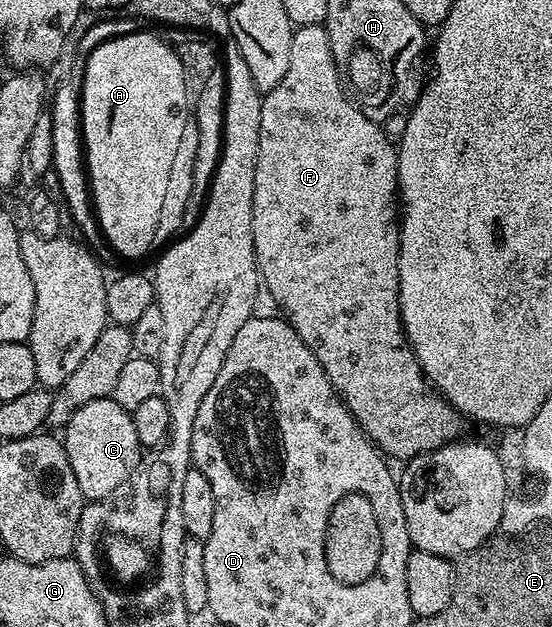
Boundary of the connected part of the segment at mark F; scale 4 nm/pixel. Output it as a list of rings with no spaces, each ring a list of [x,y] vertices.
[[[304,24],[295,27],[294,37],[292,38],[292,54],[288,58],[288,74],[284,74],[284,78],[280,78],[280,86],[273,88],[271,92],[265,93],[262,102],[262,113],[260,114],[260,150],[256,158],[256,182],[254,183],[254,193],[252,194],[252,242],[254,243],[254,257],[258,263],[258,274],[260,277],[260,284],[263,289],[270,291],[272,299],[278,303],[277,311],[286,319],[292,326],[292,330],[296,330],[296,334],[300,334],[300,338],[304,342],[304,346],[308,346],[308,350],[312,350],[312,354],[316,354],[316,358],[320,362],[320,366],[324,370],[324,374],[328,374],[328,378],[332,382],[334,391],[337,392],[338,397],[342,399],[346,409],[352,413],[355,422],[362,427],[362,431],[370,437],[374,447],[381,450],[387,457],[407,462],[413,459],[414,456],[420,455],[422,452],[430,452],[436,450],[438,447],[444,447],[445,444],[450,444],[457,441],[463,435],[462,424],[464,418],[448,403],[443,396],[439,396],[434,391],[426,375],[422,373],[422,368],[418,364],[418,359],[414,353],[413,348],[410,347],[406,331],[402,325],[402,315],[400,314],[400,274],[398,273],[398,233],[400,231],[400,193],[398,190],[398,150],[395,141],[390,141],[386,137],[386,132],[377,124],[377,119],[371,118],[362,109],[356,107],[347,96],[342,79],[338,77],[338,67],[334,61],[334,55],[330,49],[330,39],[326,33],[325,27],[322,24]]]

